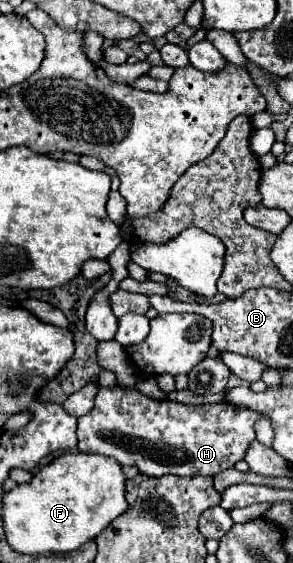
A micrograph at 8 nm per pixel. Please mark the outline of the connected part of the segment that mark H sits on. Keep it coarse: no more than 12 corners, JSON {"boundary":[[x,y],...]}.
{"boundary":[[100,387],[78,449],[214,477],[266,415]]}

